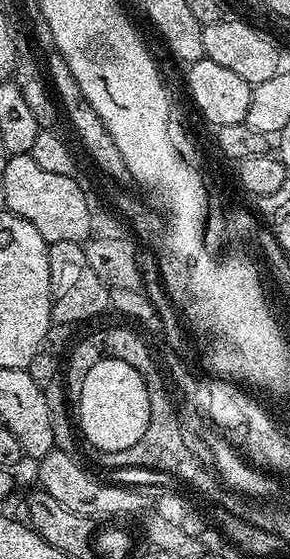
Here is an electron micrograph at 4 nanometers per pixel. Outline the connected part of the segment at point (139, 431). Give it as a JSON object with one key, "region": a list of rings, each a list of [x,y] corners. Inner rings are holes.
{"region":[[[116,359],[97,361],[97,365],[93,365],[93,369],[89,370],[85,381],[82,382],[77,408],[79,408],[77,427],[82,438],[84,435],[97,450],[108,451],[111,455],[117,454],[118,451],[119,454],[125,453],[133,445],[137,445],[141,441],[141,437],[145,437],[145,429],[149,429],[151,410],[149,409],[149,393],[145,389],[145,381],[141,377],[141,373],[137,373],[137,369],[133,369],[133,365],[125,365],[125,361]]]}

